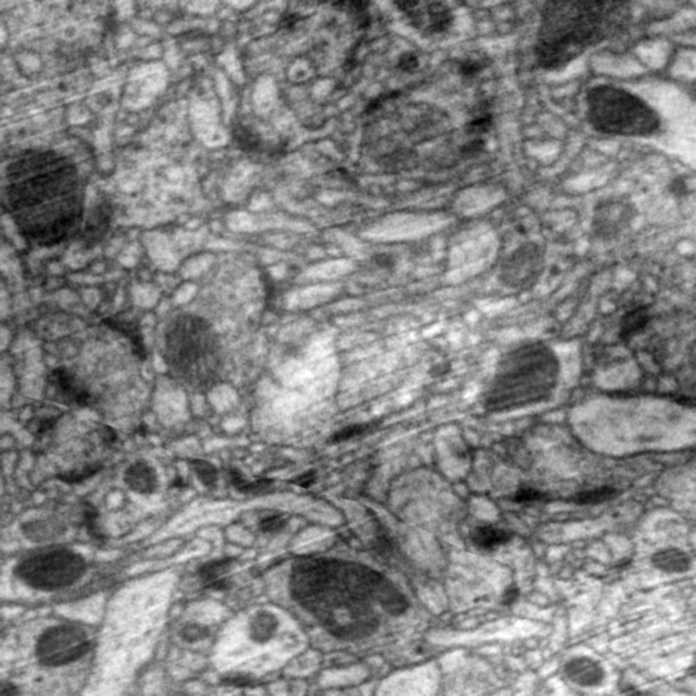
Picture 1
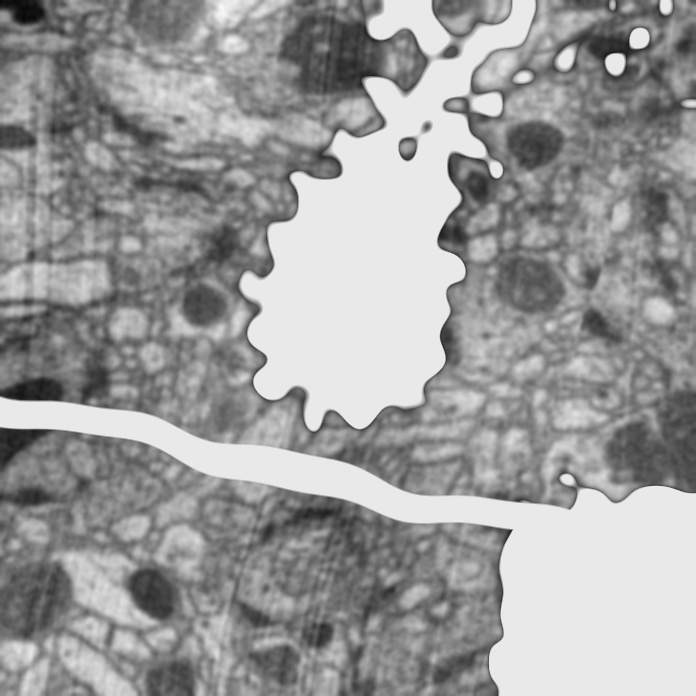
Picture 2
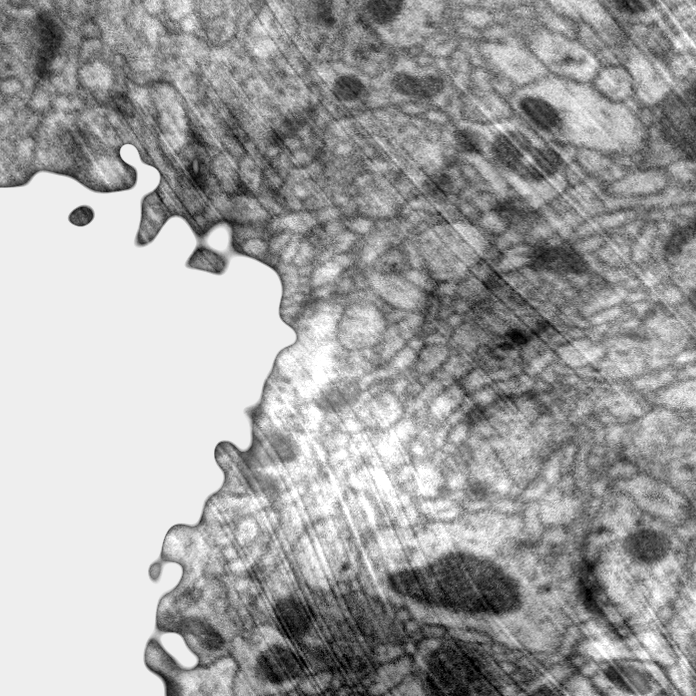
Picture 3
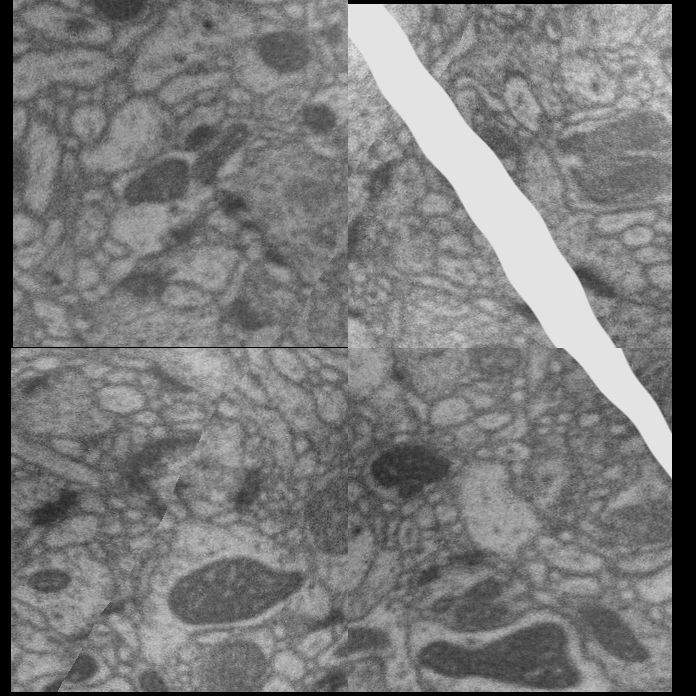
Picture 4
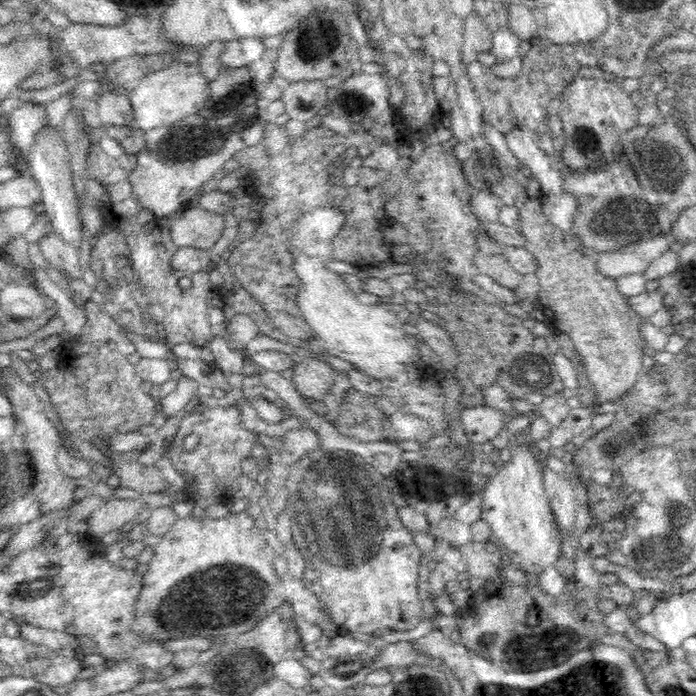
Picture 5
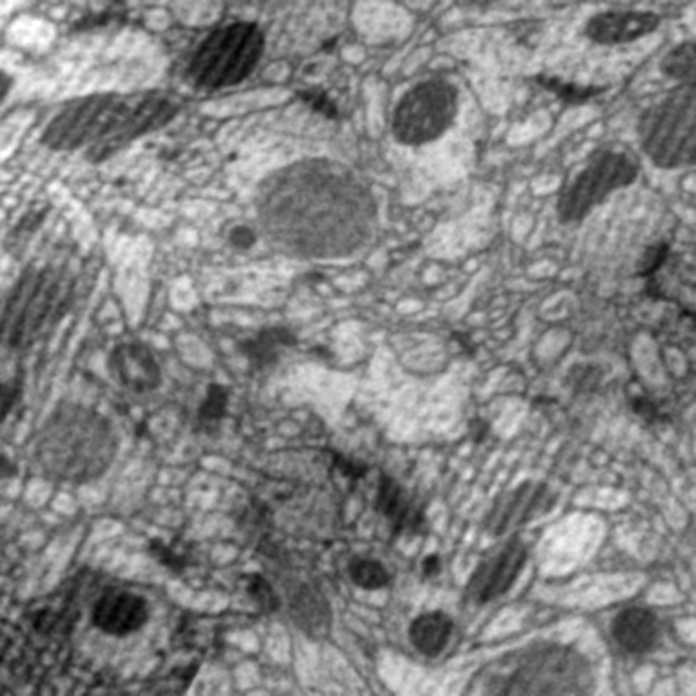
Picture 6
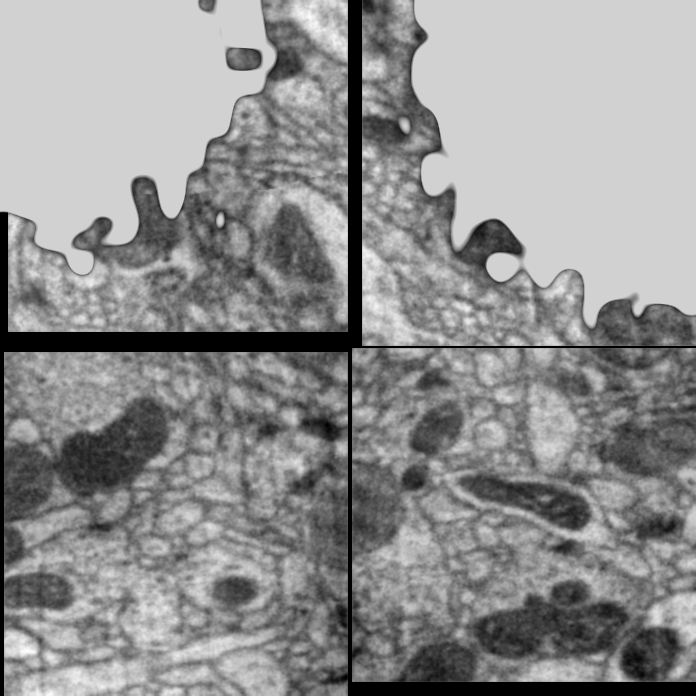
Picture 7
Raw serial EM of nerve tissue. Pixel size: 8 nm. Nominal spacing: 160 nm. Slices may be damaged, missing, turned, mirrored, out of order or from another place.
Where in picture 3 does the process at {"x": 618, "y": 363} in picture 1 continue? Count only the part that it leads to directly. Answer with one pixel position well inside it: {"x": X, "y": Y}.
{"x": 576, "y": 353}

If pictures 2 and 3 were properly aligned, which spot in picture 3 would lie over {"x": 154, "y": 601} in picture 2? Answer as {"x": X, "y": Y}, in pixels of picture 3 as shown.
{"x": 562, "y": 111}

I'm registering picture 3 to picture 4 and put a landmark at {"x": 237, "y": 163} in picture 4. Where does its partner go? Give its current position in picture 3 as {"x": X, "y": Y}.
{"x": 425, "y": 136}

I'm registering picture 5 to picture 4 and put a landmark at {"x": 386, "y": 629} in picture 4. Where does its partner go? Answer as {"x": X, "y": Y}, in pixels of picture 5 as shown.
{"x": 432, "y": 654}

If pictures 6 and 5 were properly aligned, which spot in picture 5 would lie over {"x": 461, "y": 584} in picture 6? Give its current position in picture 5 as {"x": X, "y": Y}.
{"x": 286, "y": 95}

